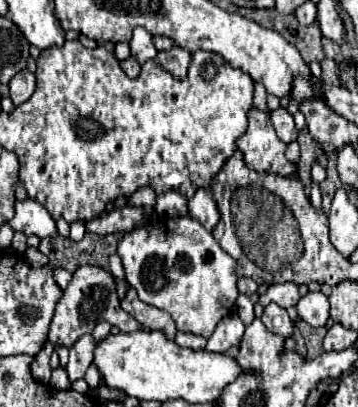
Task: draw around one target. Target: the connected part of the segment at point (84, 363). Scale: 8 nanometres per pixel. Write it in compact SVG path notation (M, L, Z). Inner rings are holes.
M83 334L71 348L69 348L69 362L67 362L67 374L69 380L75 382L85 376L85 370L93 362L93 350L95 340L91 334Z

